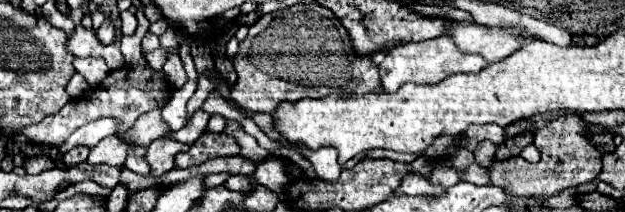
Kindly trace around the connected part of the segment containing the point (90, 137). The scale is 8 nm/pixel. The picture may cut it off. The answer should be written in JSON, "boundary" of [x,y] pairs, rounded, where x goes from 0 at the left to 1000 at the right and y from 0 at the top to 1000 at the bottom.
{"boundary":[[[155,561],[149,580],[139,580],[136,599],[126,599],[120,627],[110,637],[110,656],[104,675],[94,684],[94,731],[104,731],[107,712],[114,712],[117,693],[152,693],[165,646],[181,637],[181,599],[187,599],[187,580],[181,580],[181,561]]]}

